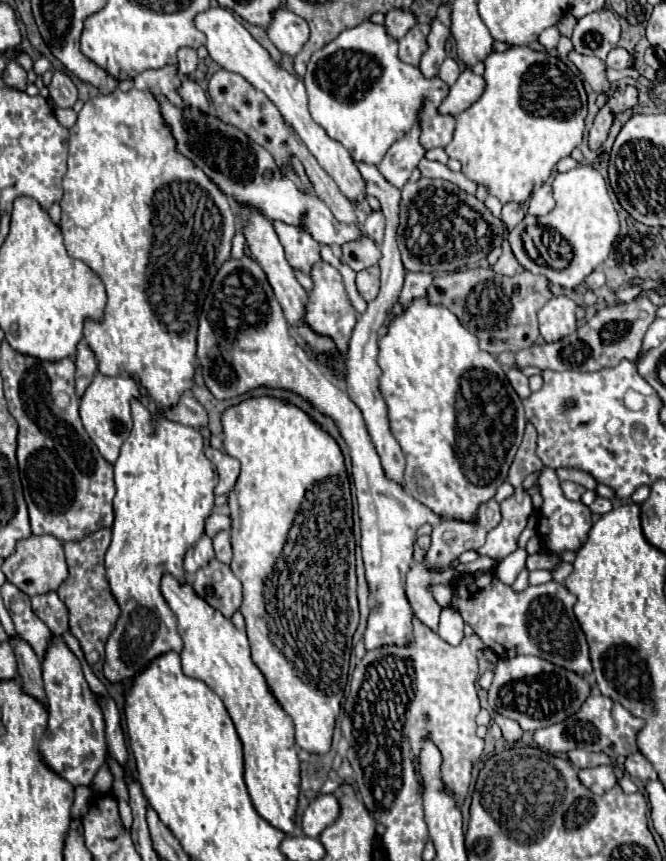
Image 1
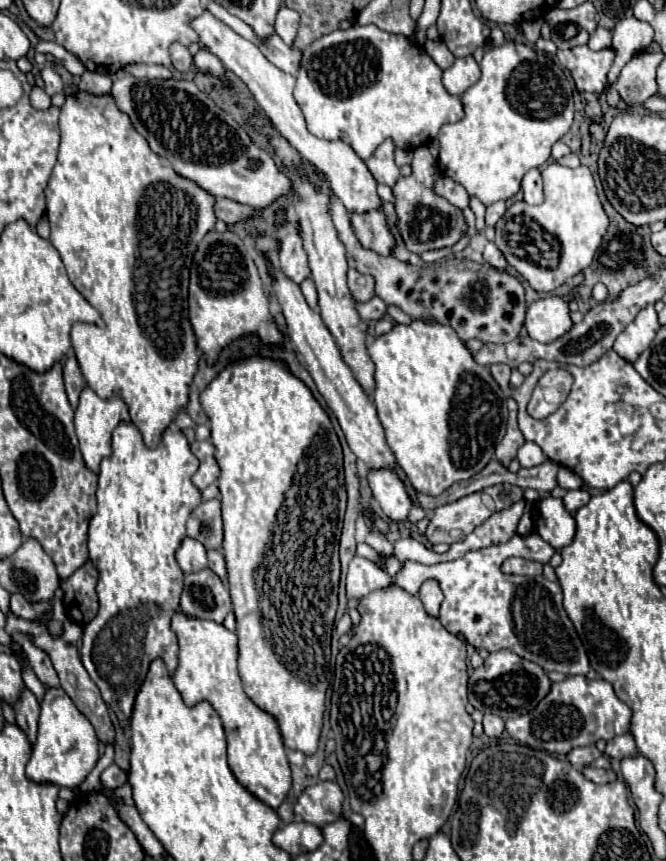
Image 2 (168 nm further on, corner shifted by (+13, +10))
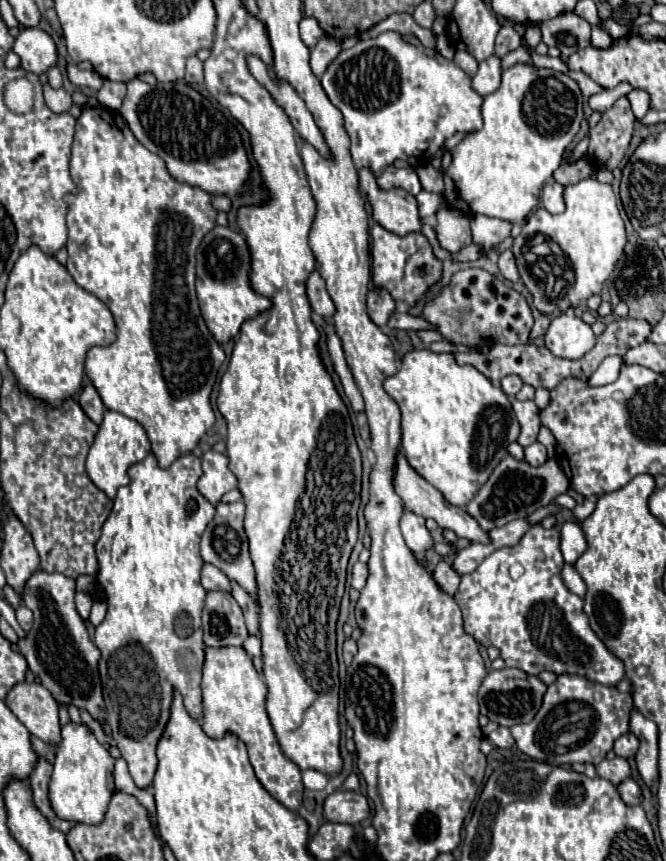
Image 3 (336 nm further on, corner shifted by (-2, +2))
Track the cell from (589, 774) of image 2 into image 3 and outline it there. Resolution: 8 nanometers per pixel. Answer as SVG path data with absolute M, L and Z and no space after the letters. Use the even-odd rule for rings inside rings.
M624 780L620 786L618 786L618 792L622 796L622 800L628 804L628 806L636 806L636 804L642 804L642 790L640 786L634 782L634 780Z

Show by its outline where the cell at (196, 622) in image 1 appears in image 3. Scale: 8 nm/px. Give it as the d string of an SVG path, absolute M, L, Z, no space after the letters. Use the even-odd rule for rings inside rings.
M228 646L224 650L206 648L206 660L202 670L202 698L204 698L204 718L200 720L202 730L210 738L222 738L226 732L234 732L248 748L250 762L256 770L260 784L286 808L296 810L302 804L302 774L300 768L288 760L274 736L270 718L266 714L266 694L262 676L252 664L252 656L244 648Z

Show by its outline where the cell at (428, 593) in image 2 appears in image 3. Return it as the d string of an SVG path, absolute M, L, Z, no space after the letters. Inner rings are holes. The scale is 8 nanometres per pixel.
M440 560L432 576L434 576L434 580L440 584L440 588L442 588L444 592L448 592L450 596L454 596L456 586L458 586L458 582L460 582L460 576L456 574L456 570L452 570L450 564L446 564L444 560Z

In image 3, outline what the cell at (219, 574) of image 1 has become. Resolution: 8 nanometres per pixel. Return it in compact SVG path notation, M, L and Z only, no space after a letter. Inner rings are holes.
M208 592L206 604L202 612L202 630L204 644L210 648L224 646L242 646L248 630L244 624L244 616L232 594L228 592Z

